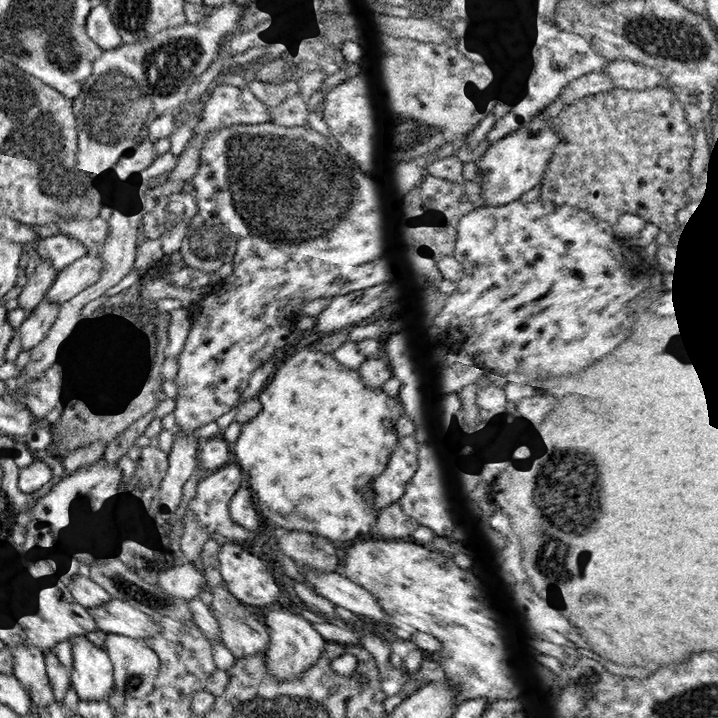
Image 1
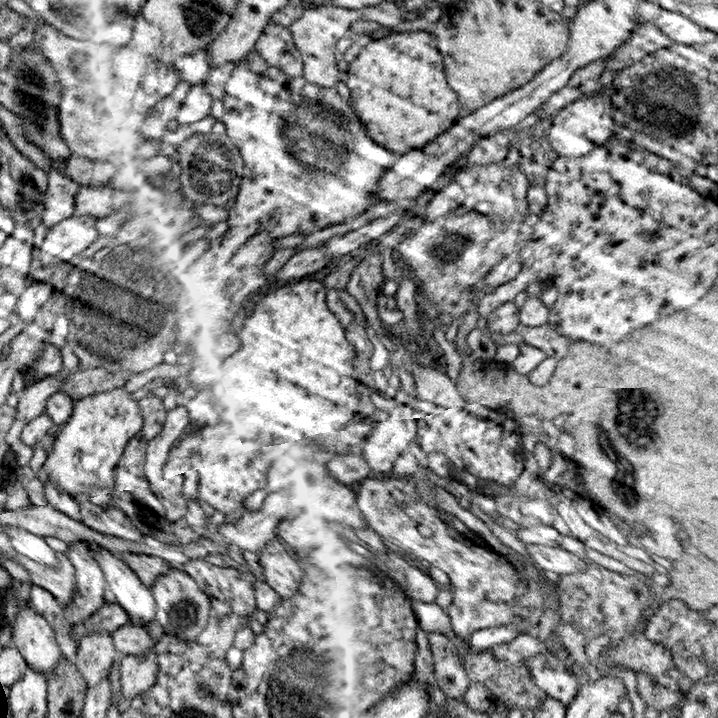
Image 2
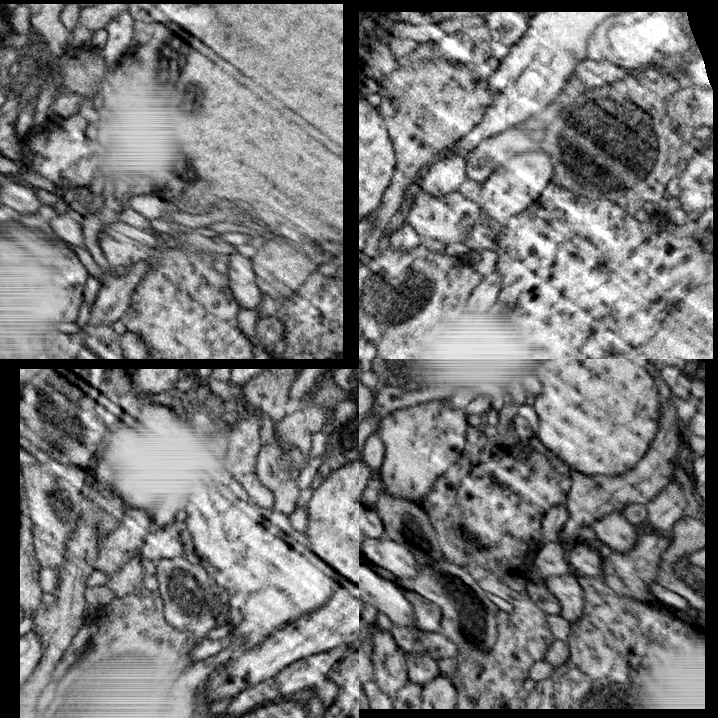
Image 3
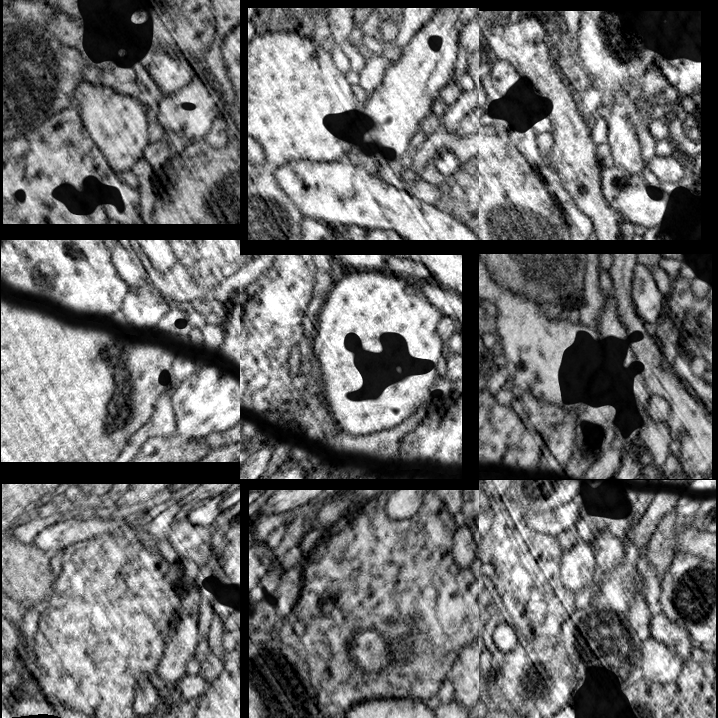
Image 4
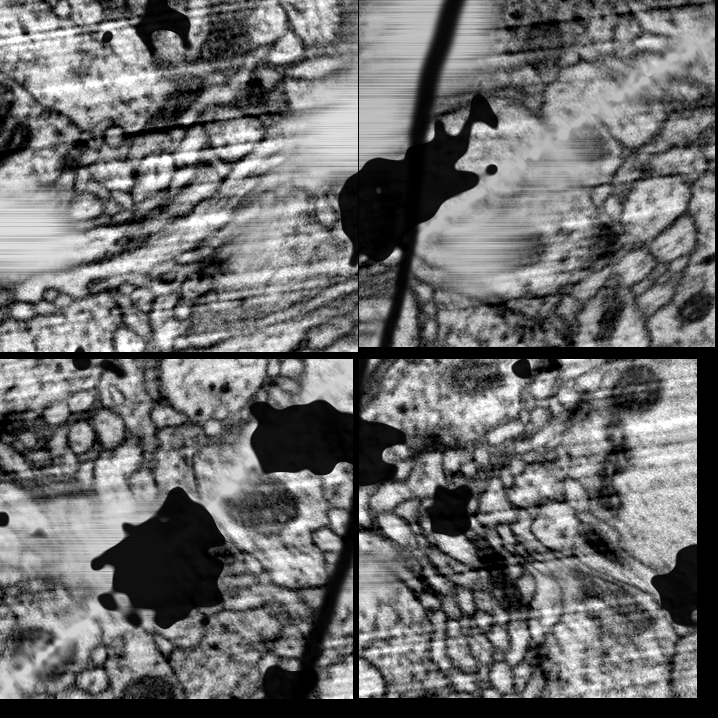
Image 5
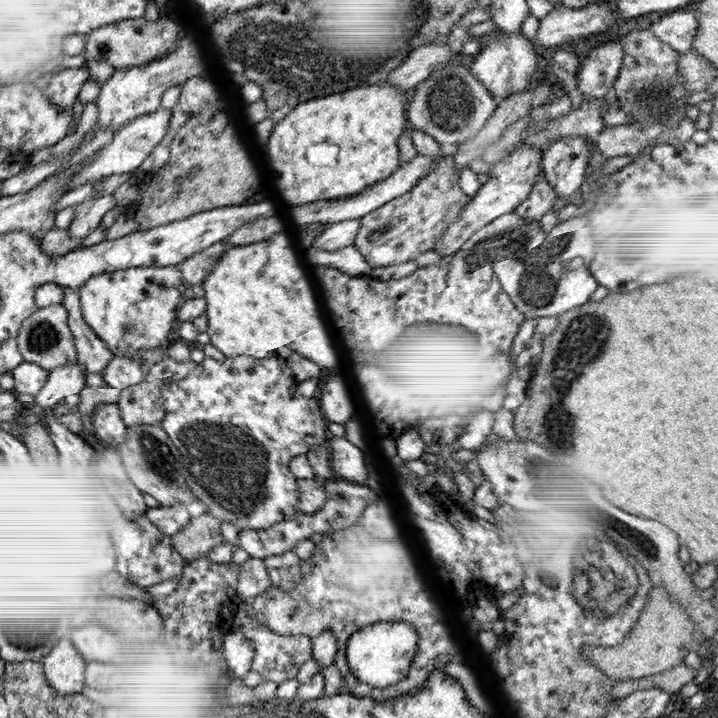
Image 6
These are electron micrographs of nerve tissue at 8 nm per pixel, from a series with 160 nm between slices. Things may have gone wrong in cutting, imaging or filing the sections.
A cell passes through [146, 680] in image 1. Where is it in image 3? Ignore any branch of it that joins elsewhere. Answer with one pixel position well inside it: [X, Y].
[468, 619]

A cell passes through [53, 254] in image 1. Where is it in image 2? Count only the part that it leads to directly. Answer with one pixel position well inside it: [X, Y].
[90, 202]

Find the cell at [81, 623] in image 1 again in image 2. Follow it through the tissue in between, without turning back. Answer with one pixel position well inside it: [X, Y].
[90, 582]

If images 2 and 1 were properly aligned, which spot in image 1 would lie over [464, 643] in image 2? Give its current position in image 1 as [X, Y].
[458, 703]

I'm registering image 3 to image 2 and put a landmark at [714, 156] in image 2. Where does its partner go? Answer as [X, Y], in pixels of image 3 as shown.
[660, 191]

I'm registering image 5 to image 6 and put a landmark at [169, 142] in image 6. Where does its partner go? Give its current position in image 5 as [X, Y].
[268, 213]

